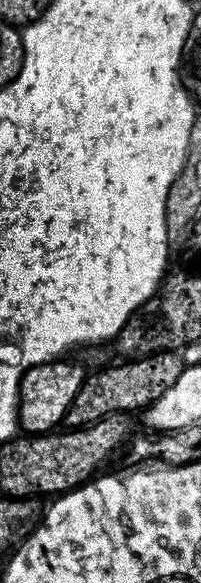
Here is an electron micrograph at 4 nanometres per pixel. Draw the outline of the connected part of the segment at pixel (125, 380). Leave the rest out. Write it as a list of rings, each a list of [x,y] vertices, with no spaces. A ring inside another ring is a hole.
[[[160,352],[155,356],[145,356],[132,361],[127,364],[120,364],[124,366],[112,366],[109,370],[104,370],[101,374],[91,375],[90,380],[85,381],[84,387],[80,390],[80,395],[76,398],[76,405],[74,407],[74,414],[81,418],[81,423],[91,424],[105,416],[115,415],[117,412],[128,412],[124,410],[136,410],[147,407],[149,404],[156,401],[162,396],[162,392],[166,392],[166,388],[170,388],[170,384],[174,384],[174,380],[178,380],[180,371],[182,369],[182,361],[176,352]]]

